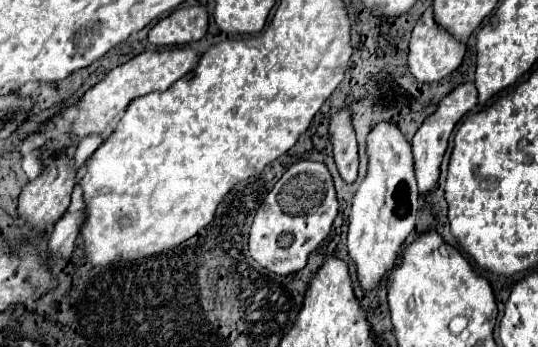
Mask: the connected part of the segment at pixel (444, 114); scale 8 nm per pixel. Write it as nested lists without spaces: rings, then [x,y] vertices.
[[[461,83],[457,85],[449,95],[445,95],[435,113],[429,115],[423,125],[417,129],[415,137],[411,139],[411,145],[413,145],[413,159],[415,159],[415,177],[417,177],[417,183],[419,183],[419,191],[421,193],[427,193],[429,189],[433,189],[437,185],[437,179],[439,179],[439,165],[441,165],[441,159],[445,155],[445,149],[447,149],[447,141],[449,141],[449,135],[453,131],[453,127],[457,125],[457,121],[469,111],[473,109],[477,103],[477,89],[475,89],[475,83]]]

